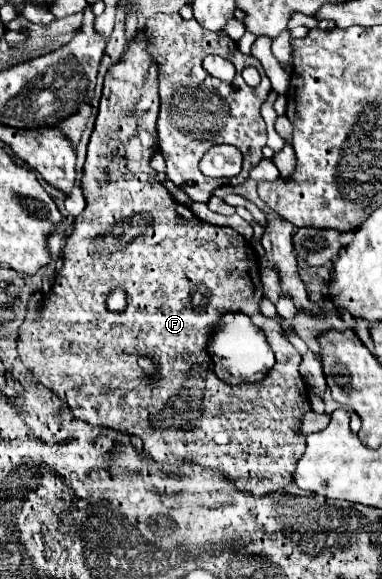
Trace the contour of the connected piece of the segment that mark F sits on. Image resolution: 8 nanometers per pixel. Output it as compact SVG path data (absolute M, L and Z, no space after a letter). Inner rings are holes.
M138 33L138 37L132 43L128 43L120 63L110 67L110 71L104 79L104 93L102 93L102 99L100 99L100 113L96 117L96 127L94 127L94 133L92 133L90 143L88 143L88 157L86 157L84 177L82 177L82 193L84 193L84 199L86 199L86 209L76 219L72 235L66 237L64 265L60 269L60 279L52 285L52 291L46 299L42 299L40 295L34 295L30 299L26 321L20 327L20 339L18 339L20 359L40 383L44 383L54 395L58 395L70 407L70 411L76 419L86 421L90 425L102 425L102 427L110 427L110 429L140 437L142 445L144 445L144 451L154 461L170 463L170 465L182 465L184 461L190 461L190 463L202 465L208 471L222 473L226 479L230 479L234 483L234 487L238 491L244 491L244 493L250 493L250 495L256 495L256 497L274 493L274 491L282 491L292 481L290 475L294 471L294 463L298 463L298 459L302 457L302 451L306 449L304 437L296 435L296 431L300 427L300 419L310 411L308 389L304 385L304 379L298 373L298 365L300 365L302 357L298 355L294 345L282 335L282 329L278 327L278 323L260 313L258 303L262 299L262 283L260 283L256 251L252 249L252 245L240 233L236 233L232 227L218 227L218 225L210 225L210 223L198 219L188 207L174 203L174 199L168 193L164 193L164 197L160 199L160 205L152 203L154 209L150 207L150 211L148 211L150 215L146 213L142 217L142 225L126 225L126 187L128 187L128 193L132 193L138 187L142 189L142 185L146 185L146 183L148 185L158 185L158 183L148 181L154 175L154 171L150 167L150 157L158 149L158 141L154 139L154 133L149 133L139 125L135 112L135 107L138 111L138 105L158 105L158 67L152 61L152 57L148 55L148 41L144 39L142 33ZM114 287L122 287L128 293L128 307L122 313L110 313L106 309L106 297ZM228 311L238 311L238 313L248 315L264 331L266 339L270 341L272 351L276 353L276 365L270 371L270 375L266 375L266 379L262 379L262 383L254 383L254 385L244 385L242 383L238 387L230 387L226 383L220 383L220 379L214 375L214 363L210 363L210 357L206 355L206 343L208 343L208 335L210 335L210 325L216 323ZM140 357L152 357L152 359L158 359L158 363L162 363L162 383L150 383L150 379L146 379L146 375L142 375L142 368L138 364Z

